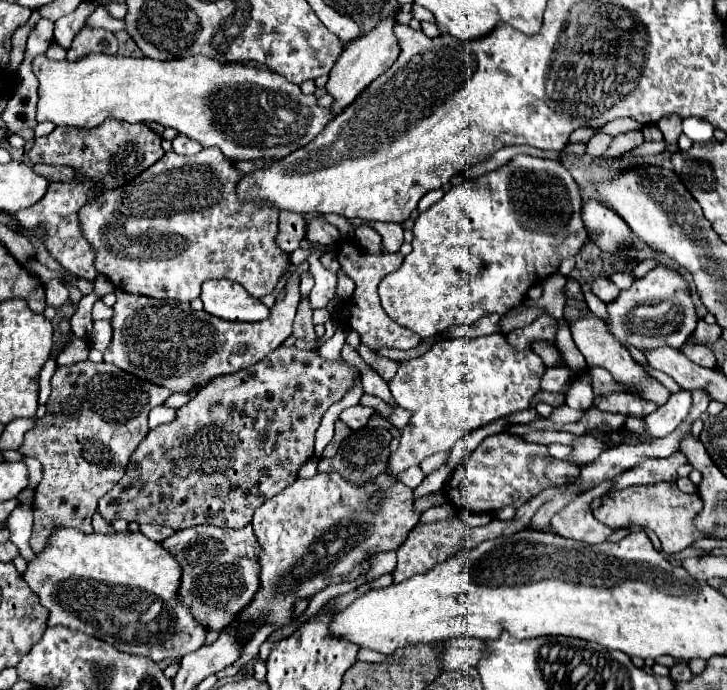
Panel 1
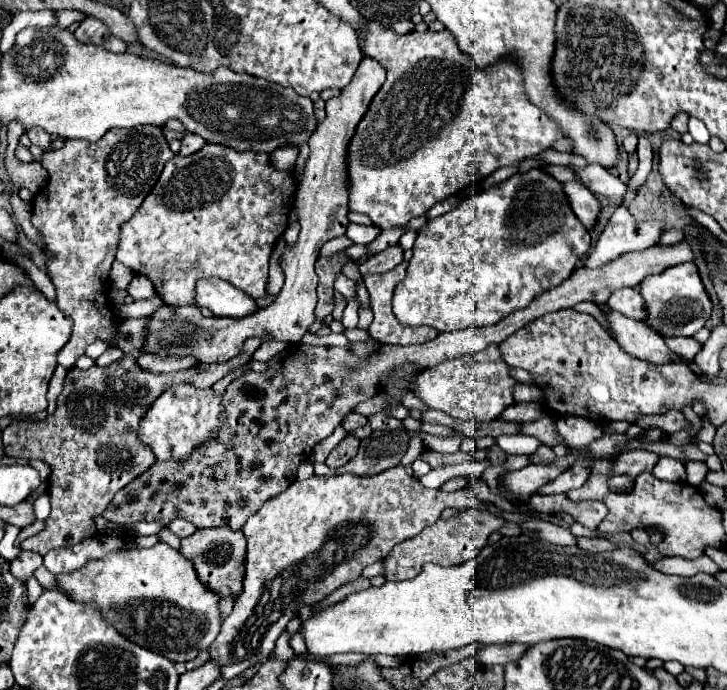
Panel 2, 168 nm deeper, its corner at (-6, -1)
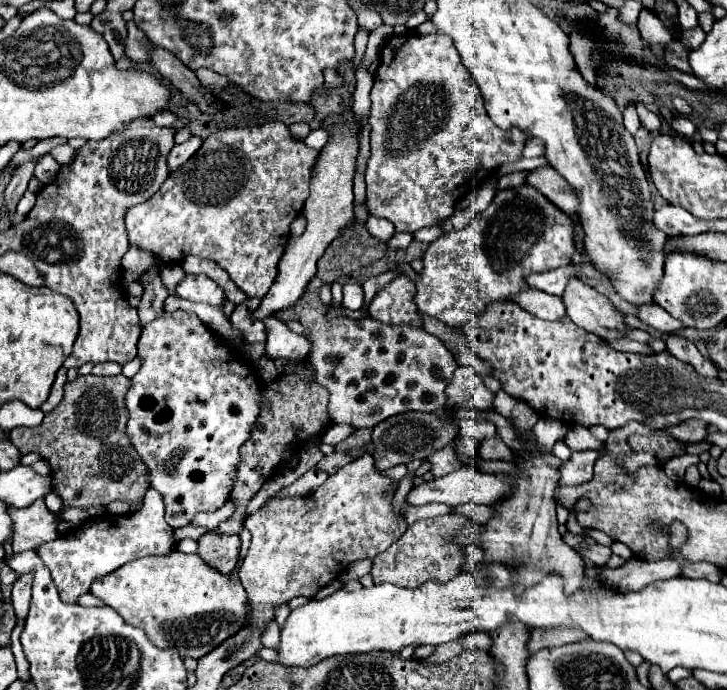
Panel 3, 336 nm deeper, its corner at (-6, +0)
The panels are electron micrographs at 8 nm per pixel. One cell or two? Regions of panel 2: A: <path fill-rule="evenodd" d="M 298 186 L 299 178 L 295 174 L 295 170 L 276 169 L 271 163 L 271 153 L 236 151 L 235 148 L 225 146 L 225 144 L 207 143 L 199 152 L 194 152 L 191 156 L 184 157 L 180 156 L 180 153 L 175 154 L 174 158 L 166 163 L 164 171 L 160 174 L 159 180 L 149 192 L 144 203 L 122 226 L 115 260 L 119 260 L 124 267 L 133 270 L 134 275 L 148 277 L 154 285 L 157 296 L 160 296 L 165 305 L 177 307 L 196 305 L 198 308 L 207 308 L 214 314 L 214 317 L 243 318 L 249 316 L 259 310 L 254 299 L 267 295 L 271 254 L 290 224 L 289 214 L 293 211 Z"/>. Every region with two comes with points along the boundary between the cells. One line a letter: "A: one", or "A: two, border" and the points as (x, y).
A: two, border (253, 299), (224, 279), (210, 276), (200, 278), (195, 283), (195, 304)

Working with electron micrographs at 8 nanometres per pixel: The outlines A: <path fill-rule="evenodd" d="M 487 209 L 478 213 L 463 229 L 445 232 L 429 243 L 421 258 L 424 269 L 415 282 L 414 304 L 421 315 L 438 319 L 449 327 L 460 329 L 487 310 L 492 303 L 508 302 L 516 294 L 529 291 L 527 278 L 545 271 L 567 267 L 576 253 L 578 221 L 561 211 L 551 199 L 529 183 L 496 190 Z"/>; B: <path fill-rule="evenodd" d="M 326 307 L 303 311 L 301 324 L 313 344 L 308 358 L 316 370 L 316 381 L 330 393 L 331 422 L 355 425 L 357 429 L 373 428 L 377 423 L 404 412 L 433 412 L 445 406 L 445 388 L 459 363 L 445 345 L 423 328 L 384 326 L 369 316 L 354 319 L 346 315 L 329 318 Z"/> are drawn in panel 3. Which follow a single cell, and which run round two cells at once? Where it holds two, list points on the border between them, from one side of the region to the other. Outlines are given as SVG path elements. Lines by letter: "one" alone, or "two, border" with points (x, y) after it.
A: one
B: one

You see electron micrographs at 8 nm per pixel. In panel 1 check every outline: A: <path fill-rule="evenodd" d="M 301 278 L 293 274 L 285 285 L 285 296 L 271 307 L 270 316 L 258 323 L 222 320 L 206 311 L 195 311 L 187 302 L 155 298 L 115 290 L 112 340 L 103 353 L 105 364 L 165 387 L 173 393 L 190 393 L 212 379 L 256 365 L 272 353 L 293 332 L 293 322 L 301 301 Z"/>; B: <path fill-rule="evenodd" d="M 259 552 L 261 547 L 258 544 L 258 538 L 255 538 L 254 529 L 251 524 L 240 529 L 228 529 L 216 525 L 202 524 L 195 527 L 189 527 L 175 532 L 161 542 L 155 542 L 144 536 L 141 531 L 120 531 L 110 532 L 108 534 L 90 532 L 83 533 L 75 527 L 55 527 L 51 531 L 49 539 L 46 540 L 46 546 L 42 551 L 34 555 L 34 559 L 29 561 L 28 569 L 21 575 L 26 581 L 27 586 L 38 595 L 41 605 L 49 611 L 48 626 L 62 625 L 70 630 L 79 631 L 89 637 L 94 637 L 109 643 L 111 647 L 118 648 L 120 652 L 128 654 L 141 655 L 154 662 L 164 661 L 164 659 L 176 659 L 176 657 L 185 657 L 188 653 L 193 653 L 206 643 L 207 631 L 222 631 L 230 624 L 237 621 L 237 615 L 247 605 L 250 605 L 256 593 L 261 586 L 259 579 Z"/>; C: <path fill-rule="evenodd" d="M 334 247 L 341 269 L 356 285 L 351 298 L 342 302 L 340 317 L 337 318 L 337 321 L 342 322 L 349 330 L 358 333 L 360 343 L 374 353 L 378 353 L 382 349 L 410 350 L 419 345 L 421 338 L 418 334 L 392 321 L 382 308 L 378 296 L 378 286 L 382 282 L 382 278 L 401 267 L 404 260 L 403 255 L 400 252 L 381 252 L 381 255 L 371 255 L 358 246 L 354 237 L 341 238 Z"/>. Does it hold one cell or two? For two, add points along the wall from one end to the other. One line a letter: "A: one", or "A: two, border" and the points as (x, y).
A: one
B: two, border (161, 542), (161, 546), (180, 567), (176, 598), (207, 630)
C: one

